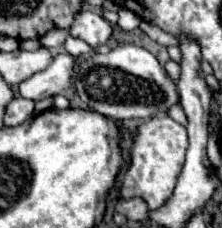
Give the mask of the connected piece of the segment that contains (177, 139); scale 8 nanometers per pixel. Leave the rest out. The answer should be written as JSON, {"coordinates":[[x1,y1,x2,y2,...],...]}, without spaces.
{"coordinates":[[156,116,150,122,142,124,134,138,132,164,126,172,124,184,120,188,120,196,122,198,140,196,148,202,150,210,160,208,166,202,166,198,170,198,170,194,176,186,176,178,184,166,186,148,188,148,186,128,182,124,178,124,176,120,172,120,168,116]]}

